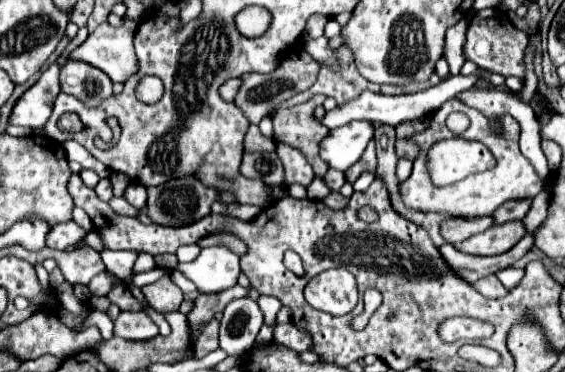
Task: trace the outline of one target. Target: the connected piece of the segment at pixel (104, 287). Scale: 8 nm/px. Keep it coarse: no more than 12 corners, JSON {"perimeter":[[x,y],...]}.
{"perimeter":[[109,273],[89,283],[93,295],[107,295],[113,287]]}

